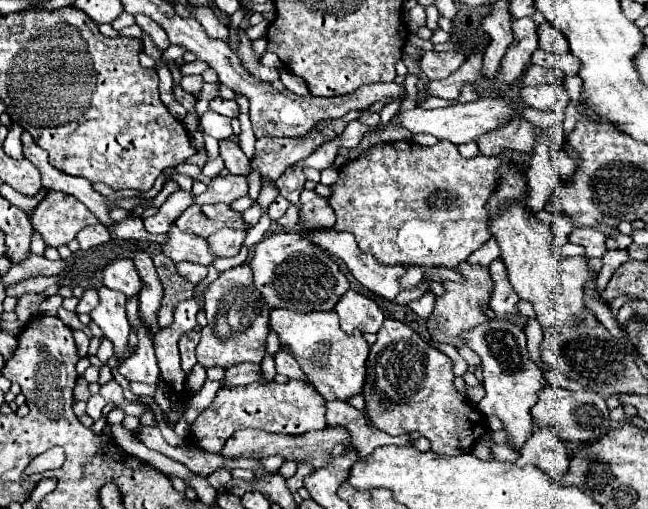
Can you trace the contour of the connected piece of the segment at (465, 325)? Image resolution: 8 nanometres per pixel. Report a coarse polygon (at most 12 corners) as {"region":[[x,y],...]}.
{"region":[[456,265],[444,281],[428,333],[464,347],[460,333],[488,321],[488,267]]}

